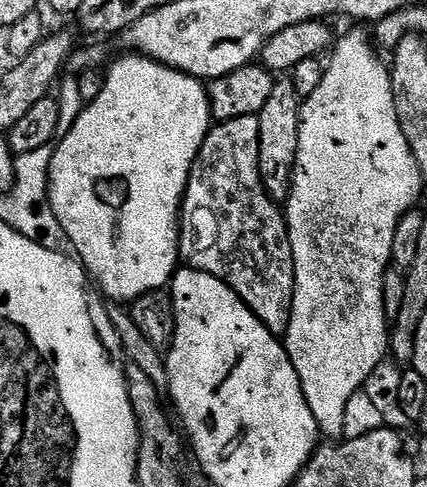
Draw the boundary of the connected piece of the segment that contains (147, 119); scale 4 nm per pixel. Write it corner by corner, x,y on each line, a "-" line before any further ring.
124,56
128,57
120,58
110,70
105,70
100,95
96,95
96,99
83,108
76,123
72,123
72,131
61,134
60,140
54,145
54,154
50,164
50,206
52,211
56,211
56,219
60,219
60,227
64,227
70,240
70,249
86,268
91,282
107,298
110,296
109,300
114,303
133,303
135,299
148,291
166,289
174,280
174,274
180,265
178,238
180,236
182,199
186,196
190,168
194,166
194,160
198,158
198,152
202,150
202,145
212,128
210,95
207,86
199,78
188,73
181,73
171,65
163,65
162,62
154,61
149,56

